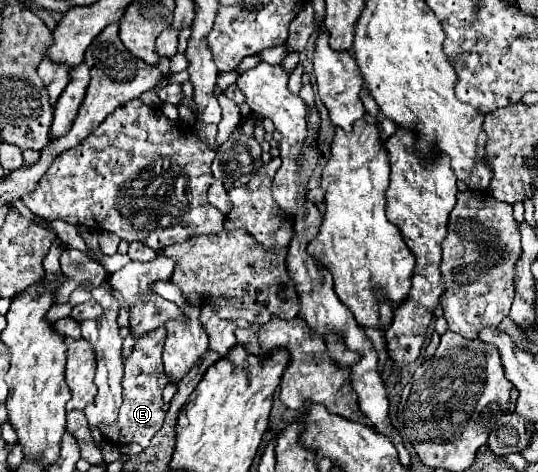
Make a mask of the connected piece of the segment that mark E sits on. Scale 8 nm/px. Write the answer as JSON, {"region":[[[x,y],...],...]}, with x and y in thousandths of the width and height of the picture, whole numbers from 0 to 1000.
{"region":[[[292,695],[281,708],[262,712],[251,725],[247,746],[232,763],[232,797],[225,809],[229,814],[229,856],[221,864],[221,886],[206,903],[188,903],[191,924],[217,945],[255,936],[266,949],[273,949],[284,919],[303,903],[307,873],[303,873],[299,835],[314,809],[314,801],[303,788],[303,767],[299,767],[303,725],[307,725],[307,695]]]}

